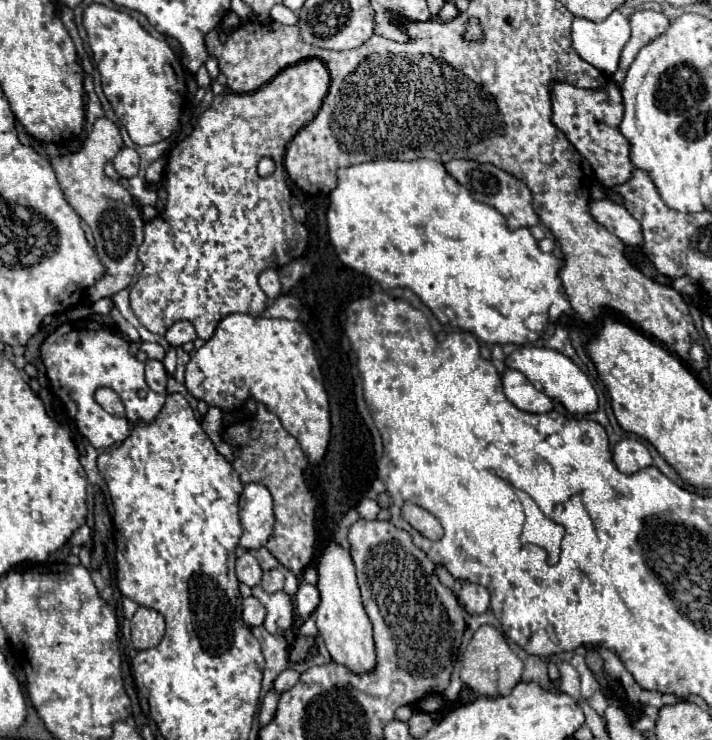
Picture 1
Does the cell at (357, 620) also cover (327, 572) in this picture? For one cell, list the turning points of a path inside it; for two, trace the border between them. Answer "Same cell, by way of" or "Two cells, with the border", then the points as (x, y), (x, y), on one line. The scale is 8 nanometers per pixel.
Same cell, by way of (345, 593)

